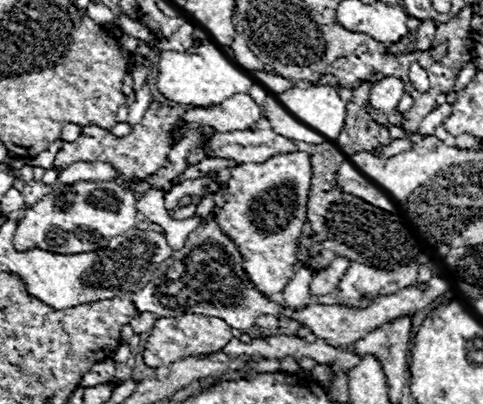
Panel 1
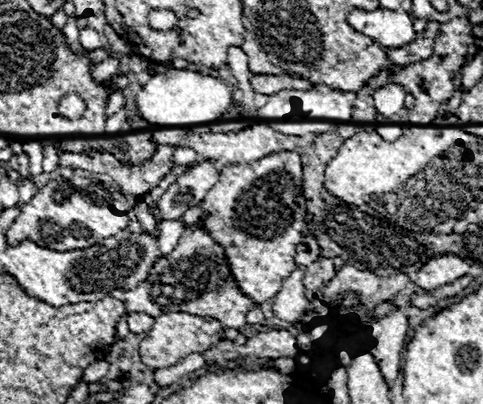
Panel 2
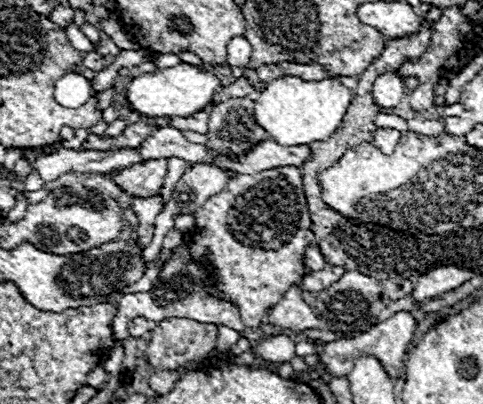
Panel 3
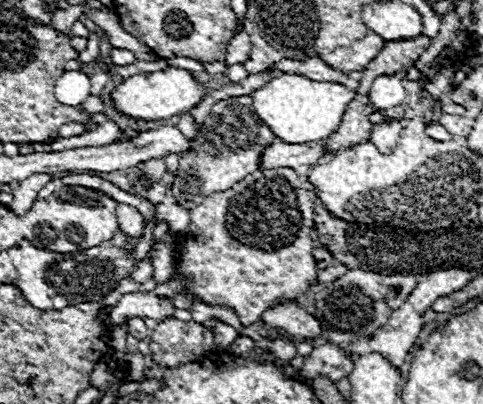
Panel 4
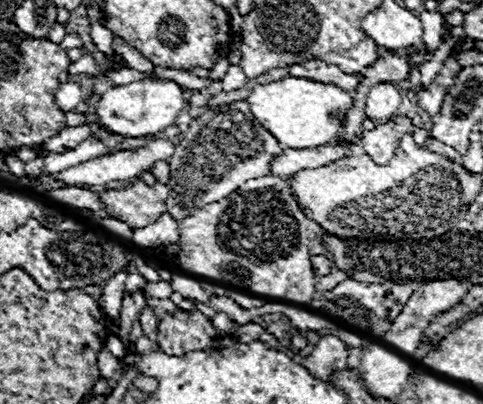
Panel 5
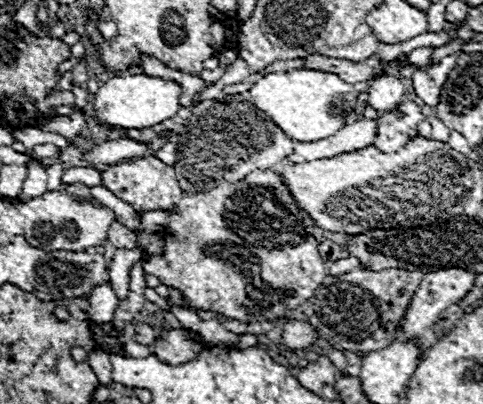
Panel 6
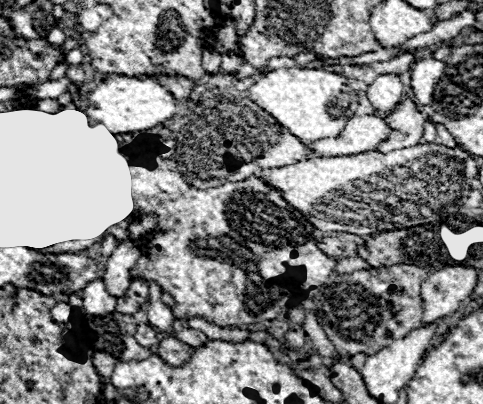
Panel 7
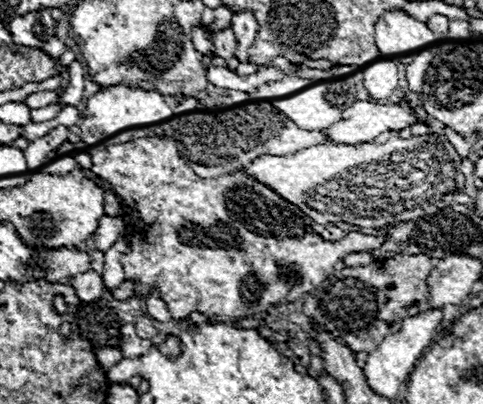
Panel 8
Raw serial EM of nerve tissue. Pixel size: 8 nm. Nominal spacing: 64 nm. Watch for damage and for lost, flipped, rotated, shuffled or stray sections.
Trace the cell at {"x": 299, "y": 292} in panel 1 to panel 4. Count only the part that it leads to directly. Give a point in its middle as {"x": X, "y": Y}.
{"x": 289, "y": 317}

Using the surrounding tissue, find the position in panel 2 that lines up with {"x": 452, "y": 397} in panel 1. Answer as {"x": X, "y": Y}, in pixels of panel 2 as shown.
{"x": 443, "y": 400}

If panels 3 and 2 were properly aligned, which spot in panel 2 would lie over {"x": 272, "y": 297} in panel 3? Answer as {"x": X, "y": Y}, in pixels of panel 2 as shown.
{"x": 272, "y": 290}

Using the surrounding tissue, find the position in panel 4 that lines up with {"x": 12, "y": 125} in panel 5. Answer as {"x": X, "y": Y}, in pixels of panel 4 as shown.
{"x": 19, "y": 111}

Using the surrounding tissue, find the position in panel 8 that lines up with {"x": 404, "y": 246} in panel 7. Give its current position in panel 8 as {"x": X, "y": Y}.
{"x": 402, "y": 239}

